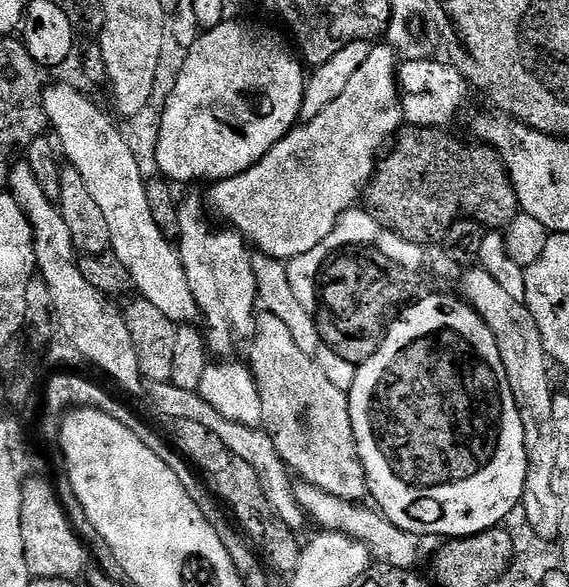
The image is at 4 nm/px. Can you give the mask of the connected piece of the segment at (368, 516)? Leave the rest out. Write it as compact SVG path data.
M302 482L295 487L294 493L298 499L298 505L306 511L307 517L314 520L319 525L319 529L327 532L343 532L345 536L350 536L365 544L370 549L370 553L375 561L381 562L388 568L400 568L403 570L413 569L413 564L418 560L419 537L413 536L411 532L400 530L397 526L387 520L381 512L373 507L362 508L361 503L353 500L341 500L332 494L324 494L316 486Z

